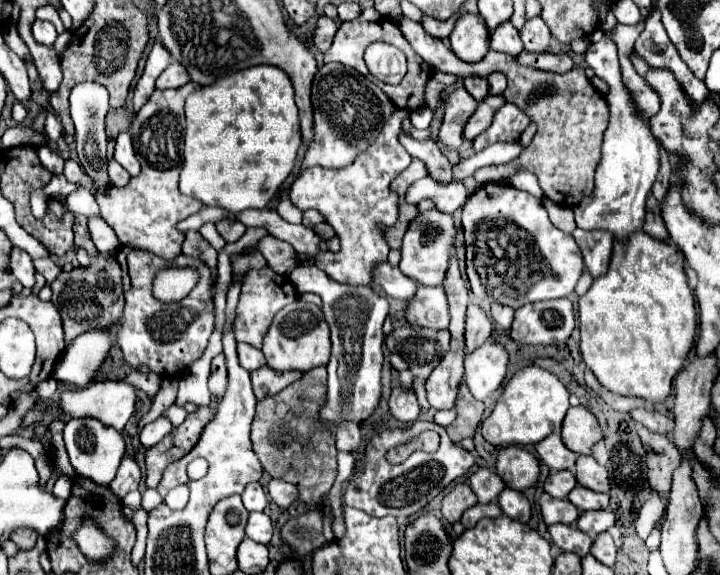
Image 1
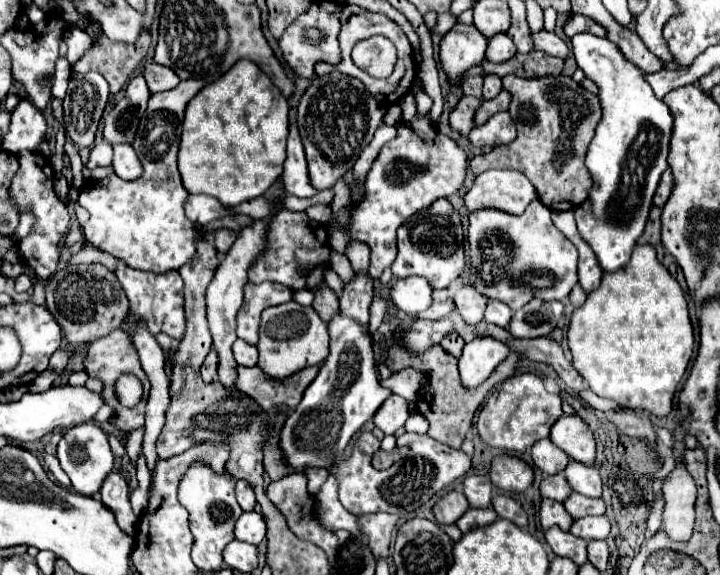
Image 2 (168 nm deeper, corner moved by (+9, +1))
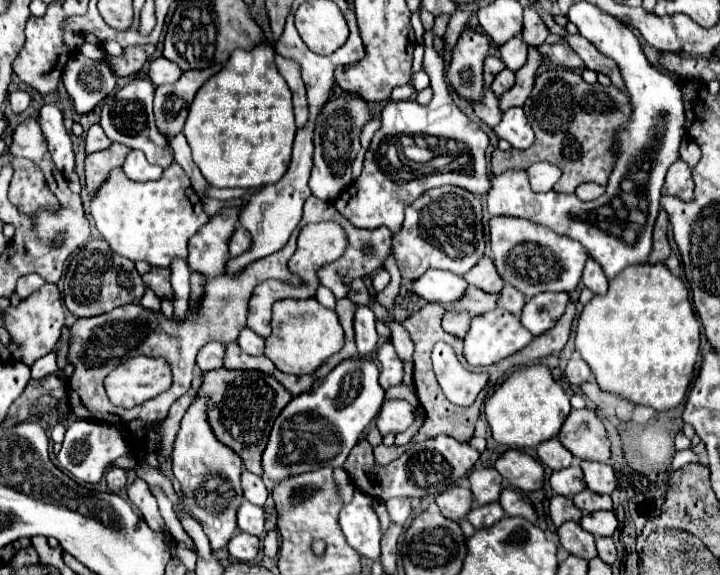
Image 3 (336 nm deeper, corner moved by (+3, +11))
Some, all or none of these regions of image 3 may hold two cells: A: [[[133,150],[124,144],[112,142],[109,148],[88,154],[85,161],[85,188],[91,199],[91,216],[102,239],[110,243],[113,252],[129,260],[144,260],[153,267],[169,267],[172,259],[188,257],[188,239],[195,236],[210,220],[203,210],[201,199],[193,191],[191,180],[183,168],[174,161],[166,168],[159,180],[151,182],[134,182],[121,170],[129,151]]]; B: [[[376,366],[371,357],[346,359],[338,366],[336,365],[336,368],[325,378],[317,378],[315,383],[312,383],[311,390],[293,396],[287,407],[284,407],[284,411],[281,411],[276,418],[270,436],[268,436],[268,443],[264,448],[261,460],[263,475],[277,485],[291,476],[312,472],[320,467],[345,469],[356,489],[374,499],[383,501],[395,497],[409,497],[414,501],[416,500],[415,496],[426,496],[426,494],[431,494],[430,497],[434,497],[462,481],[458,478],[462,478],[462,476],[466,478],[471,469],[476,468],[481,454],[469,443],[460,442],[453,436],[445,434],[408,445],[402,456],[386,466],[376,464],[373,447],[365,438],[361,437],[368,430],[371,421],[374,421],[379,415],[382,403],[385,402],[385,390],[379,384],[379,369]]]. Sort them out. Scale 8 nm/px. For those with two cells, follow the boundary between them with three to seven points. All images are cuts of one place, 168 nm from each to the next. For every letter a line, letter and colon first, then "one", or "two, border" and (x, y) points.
A: two, border (120, 167), (115, 167), (109, 173), (92, 197)
B: two, border (361, 437), (345, 459), (343, 463), (344, 468)

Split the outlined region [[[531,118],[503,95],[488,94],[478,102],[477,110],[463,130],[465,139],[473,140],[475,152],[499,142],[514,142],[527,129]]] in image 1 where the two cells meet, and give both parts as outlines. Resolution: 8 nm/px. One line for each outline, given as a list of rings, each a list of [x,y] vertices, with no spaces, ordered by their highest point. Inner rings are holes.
[[[488,94],[483,101],[478,102],[475,114],[469,118],[466,127],[464,127],[464,138],[475,140],[482,131],[487,130],[492,125],[493,116],[504,103],[506,103],[506,99],[503,95],[496,96],[491,94]]]
[[[506,102],[493,116],[492,125],[473,140],[475,152],[499,142],[514,142],[527,129],[531,118],[514,103]]]

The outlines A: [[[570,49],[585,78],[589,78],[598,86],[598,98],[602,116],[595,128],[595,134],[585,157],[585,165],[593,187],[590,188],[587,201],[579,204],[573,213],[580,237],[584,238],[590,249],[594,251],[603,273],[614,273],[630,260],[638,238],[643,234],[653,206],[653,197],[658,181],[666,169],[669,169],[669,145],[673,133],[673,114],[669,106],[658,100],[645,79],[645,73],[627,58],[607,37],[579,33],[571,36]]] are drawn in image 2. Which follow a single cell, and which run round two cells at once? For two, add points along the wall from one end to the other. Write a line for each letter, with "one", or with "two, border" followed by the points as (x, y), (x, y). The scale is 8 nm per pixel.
A: one

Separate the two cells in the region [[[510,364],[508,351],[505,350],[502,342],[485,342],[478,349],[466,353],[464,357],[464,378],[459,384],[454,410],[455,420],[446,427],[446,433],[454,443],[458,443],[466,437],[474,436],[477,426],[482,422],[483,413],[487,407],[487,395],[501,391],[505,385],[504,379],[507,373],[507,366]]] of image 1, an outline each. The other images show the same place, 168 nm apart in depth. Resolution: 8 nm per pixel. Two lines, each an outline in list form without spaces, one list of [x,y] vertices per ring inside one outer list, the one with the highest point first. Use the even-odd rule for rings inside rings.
[[[485,342],[464,357],[464,380],[471,396],[485,402],[487,395],[501,391],[507,366],[510,364],[508,351],[502,342]]]
[[[461,380],[457,393],[454,410],[455,420],[446,427],[446,433],[454,443],[458,443],[466,437],[474,436],[477,426],[482,422],[483,413],[487,403],[478,401],[471,396],[469,386],[465,380]]]

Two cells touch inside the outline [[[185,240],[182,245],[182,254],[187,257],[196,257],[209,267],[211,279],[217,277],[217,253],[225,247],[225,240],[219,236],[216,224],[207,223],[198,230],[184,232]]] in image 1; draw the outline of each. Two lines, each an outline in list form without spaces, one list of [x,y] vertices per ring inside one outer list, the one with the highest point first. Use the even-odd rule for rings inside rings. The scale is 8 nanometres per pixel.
[[[207,223],[201,226],[198,229],[199,233],[201,233],[202,237],[209,242],[212,247],[214,247],[218,252],[225,247],[225,240],[223,237],[219,236],[218,231],[216,229],[216,224]]]
[[[198,230],[186,231],[184,235],[185,240],[182,245],[182,254],[203,260],[206,267],[209,267],[211,279],[214,281],[217,277],[218,251],[202,237]]]

